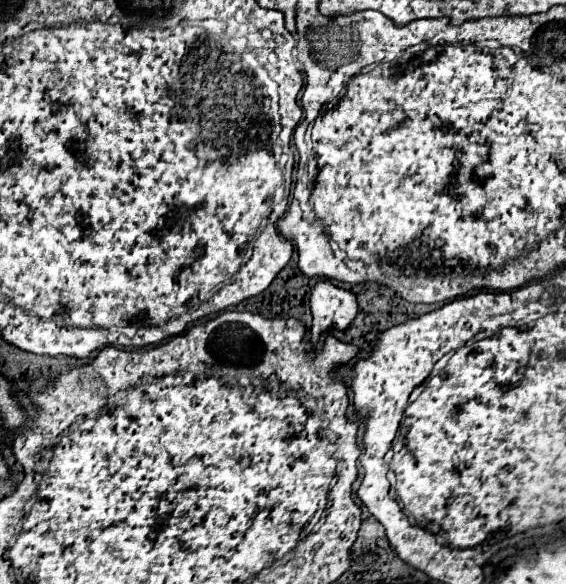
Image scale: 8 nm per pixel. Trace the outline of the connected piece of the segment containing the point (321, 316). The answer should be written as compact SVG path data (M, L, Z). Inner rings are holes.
M324 280L318 282L310 296L312 308L312 344L318 346L320 338L330 330L346 330L352 318L358 314L358 300L352 292L334 286L332 282Z

